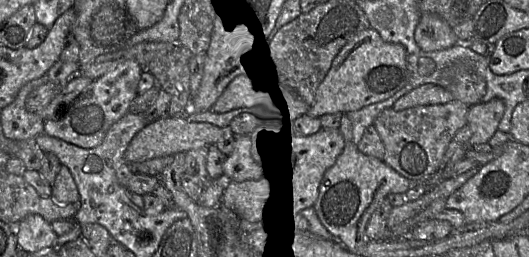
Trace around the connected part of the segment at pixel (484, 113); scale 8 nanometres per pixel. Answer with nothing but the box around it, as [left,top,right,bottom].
[467,98,505,146]

